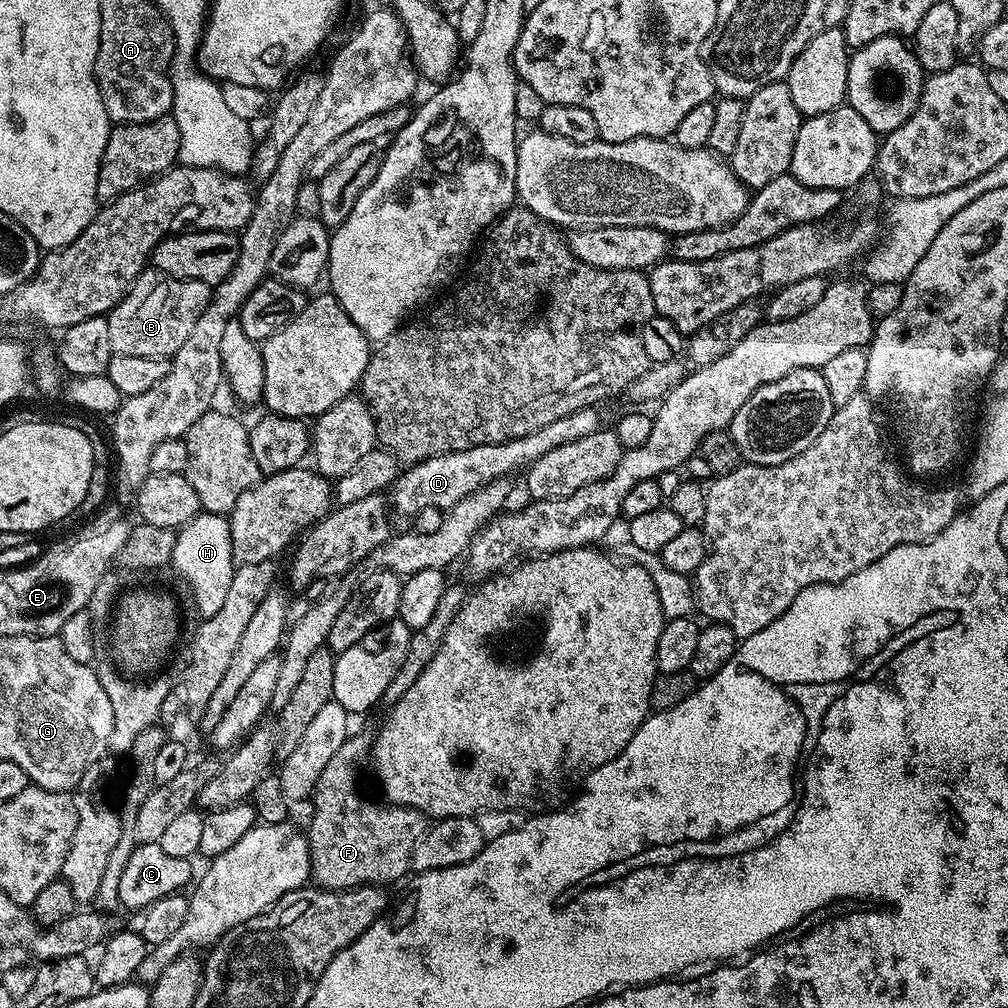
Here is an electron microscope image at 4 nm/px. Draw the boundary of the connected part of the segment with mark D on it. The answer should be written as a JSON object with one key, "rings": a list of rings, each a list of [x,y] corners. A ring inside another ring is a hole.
{"rings":[[[595,407],[583,408],[542,426],[529,436],[509,440],[506,444],[473,444],[464,446],[461,452],[444,450],[439,454],[429,454],[425,460],[419,460],[403,469],[402,475],[394,484],[396,504],[404,512],[420,512],[423,508],[452,508],[459,500],[474,494],[485,484],[503,481],[519,468],[520,471],[527,469],[539,456],[550,454],[550,450],[562,446],[563,443],[575,442],[588,434],[594,434],[602,424],[596,412],[599,411]]]}

